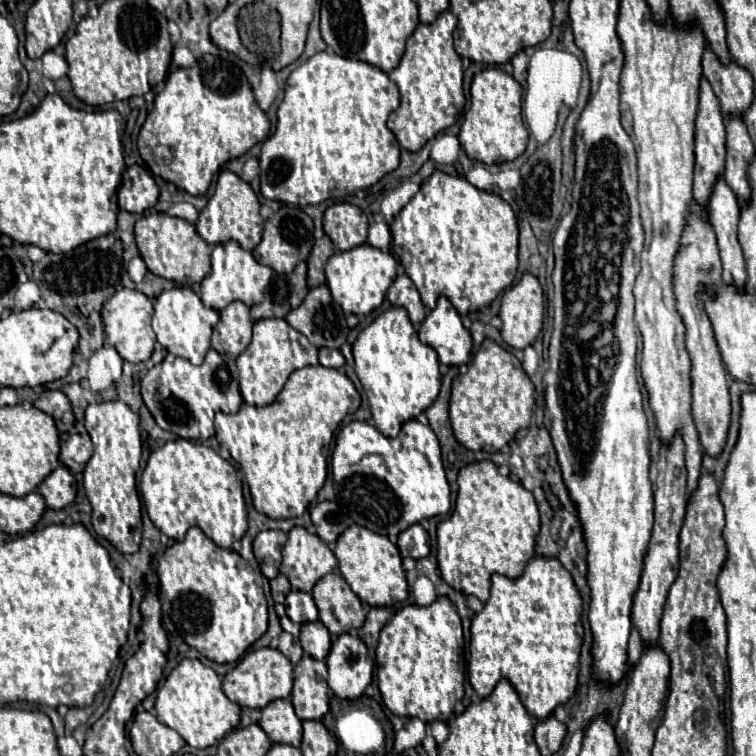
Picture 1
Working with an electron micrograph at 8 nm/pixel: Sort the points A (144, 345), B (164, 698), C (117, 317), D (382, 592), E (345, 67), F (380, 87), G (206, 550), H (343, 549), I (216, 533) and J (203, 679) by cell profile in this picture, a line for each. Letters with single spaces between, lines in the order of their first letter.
A C
B J
D H
E F
G
I

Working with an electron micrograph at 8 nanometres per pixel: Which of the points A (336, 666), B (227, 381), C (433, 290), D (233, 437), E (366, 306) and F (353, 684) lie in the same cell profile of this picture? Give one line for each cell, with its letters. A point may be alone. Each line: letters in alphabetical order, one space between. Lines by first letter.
A F
B
C
D
E

